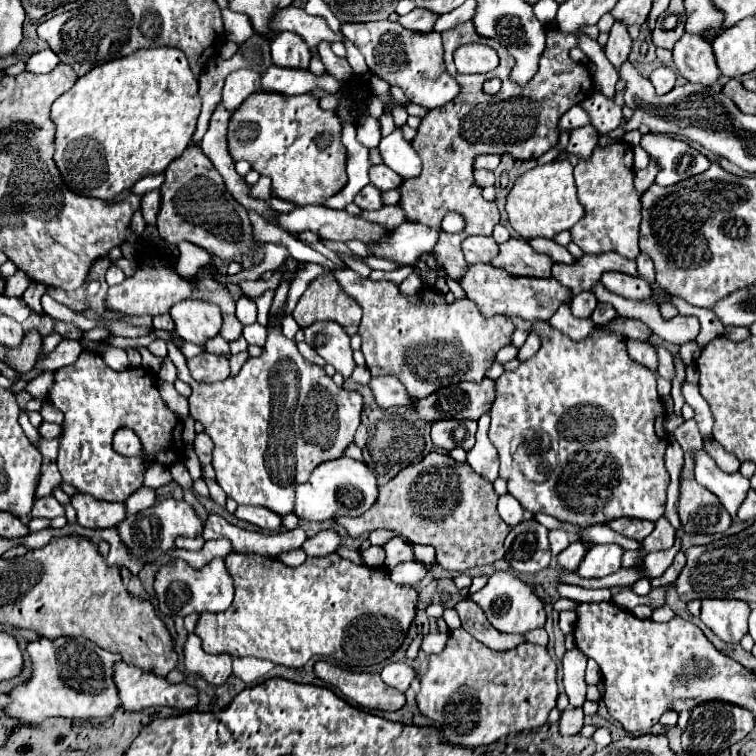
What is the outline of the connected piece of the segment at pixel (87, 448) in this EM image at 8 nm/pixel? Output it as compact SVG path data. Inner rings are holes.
M83 351L75 365L63 367L53 373L53 385L49 387L49 401L65 415L63 419L63 433L59 437L59 457L57 467L65 483L73 485L81 493L89 493L95 499L109 501L109 503L125 503L129 495L133 495L143 485L143 475L149 463L171 465L181 459L183 445L181 445L181 419L165 405L159 395L157 379L151 371L137 367L125 371L113 371L105 365L99 353ZM127 427L137 433L141 439L141 455L123 457L113 449L113 435L117 429Z

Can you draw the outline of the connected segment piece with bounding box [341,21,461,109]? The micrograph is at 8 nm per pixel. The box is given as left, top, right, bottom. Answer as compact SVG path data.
M391 21L341 23L341 33L359 47L369 71L387 83L399 85L411 103L425 109L437 109L459 95L461 87L447 73L443 63L443 45L439 33L415 33Z

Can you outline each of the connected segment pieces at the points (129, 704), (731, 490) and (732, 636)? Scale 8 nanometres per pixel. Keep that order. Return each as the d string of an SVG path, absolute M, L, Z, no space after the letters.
M117 663L115 667L115 683L121 695L121 707L127 711L143 711L147 707L175 707L181 711L191 711L197 705L197 689L187 683L173 685L165 677L153 675L129 663Z
M699 449L695 455L695 479L713 491L719 497L721 505L735 519L735 513L749 491L749 479L745 479L741 473L721 471L705 449Z
M703 599L701 621L725 643L739 643L747 633L749 603L729 599Z

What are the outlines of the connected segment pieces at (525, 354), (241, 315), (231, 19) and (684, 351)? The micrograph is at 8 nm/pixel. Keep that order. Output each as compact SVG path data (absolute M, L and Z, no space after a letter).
M531 331L531 335L527 337L527 341L525 341L525 345L521 347L521 351L519 351L519 359L521 361L527 361L529 357L533 357L537 351L539 351L539 347L541 347L541 337L539 337L539 333L535 333L535 331Z
M245 295L237 301L237 319L243 325L251 325L257 321L257 307L253 301L249 301Z
M223 9L221 15L223 15L223 27L229 41L243 45L249 39L249 35L253 35L254 31L251 29L251 21L247 15L233 13L229 9Z
M690 341L681 346L679 353L686 367L695 365L701 350L702 348L695 341Z

